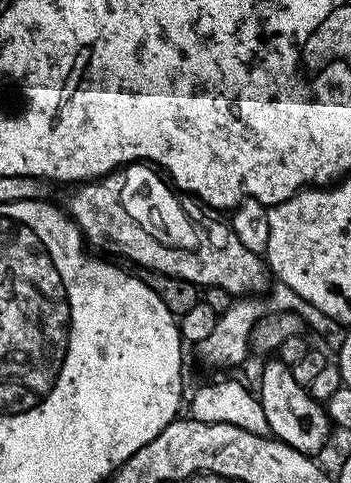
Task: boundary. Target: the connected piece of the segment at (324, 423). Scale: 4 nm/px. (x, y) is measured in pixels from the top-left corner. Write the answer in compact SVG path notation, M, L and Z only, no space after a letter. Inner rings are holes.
M277 358L267 359L263 364L266 365L262 368L262 385L256 388L256 395L270 427L269 435L273 439L282 440L296 451L313 457L318 454L314 452L320 451L325 446L326 439L330 436L332 431L330 415L319 401L311 398L303 384L296 382L291 365Z

